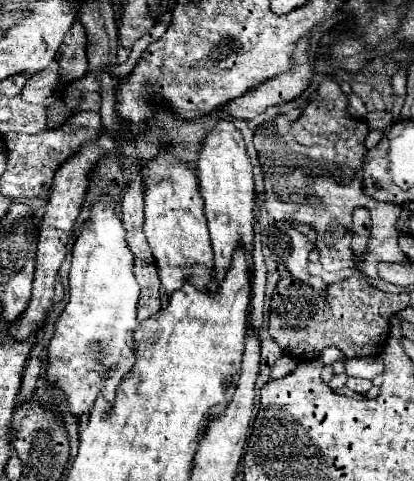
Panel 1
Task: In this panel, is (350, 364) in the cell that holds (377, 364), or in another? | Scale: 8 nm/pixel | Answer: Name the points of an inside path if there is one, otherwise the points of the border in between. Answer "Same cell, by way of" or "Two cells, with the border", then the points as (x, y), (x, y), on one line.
Same cell, by way of (373, 367)

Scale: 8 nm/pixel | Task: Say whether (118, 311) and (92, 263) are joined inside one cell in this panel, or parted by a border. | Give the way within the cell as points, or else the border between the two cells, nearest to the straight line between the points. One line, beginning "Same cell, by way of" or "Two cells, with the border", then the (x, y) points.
Same cell, by way of (113, 287)

